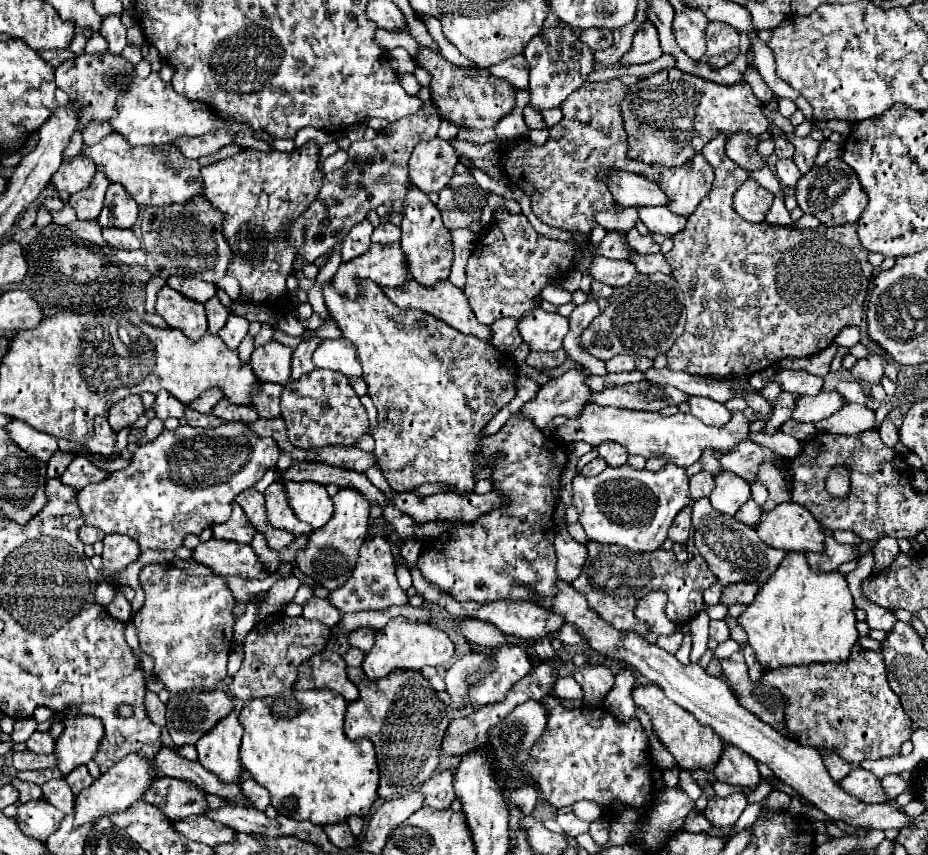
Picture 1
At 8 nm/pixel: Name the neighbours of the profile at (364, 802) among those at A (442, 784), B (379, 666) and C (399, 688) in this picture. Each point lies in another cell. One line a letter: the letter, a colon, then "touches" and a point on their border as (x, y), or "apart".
A: apart
B: apart
C: touches (364, 739)

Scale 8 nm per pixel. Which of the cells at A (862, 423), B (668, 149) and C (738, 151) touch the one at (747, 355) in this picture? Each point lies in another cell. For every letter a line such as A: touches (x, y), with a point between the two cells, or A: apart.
A: apart
B: touches (712, 140)
C: touches (733, 160)

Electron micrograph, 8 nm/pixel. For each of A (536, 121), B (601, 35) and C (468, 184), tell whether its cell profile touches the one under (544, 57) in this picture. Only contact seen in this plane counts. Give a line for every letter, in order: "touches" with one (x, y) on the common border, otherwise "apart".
A: touches (532, 109)
B: touches (583, 43)
C: apart

